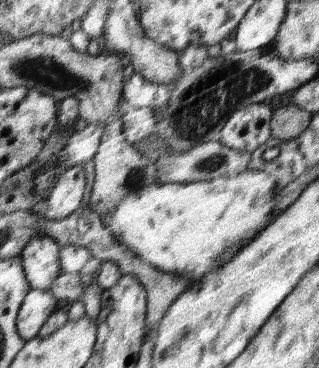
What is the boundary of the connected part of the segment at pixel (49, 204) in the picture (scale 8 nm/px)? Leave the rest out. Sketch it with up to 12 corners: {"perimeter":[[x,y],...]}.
{"perimeter":[[84,164],[60,175],[43,216],[64,220],[86,190]]}

